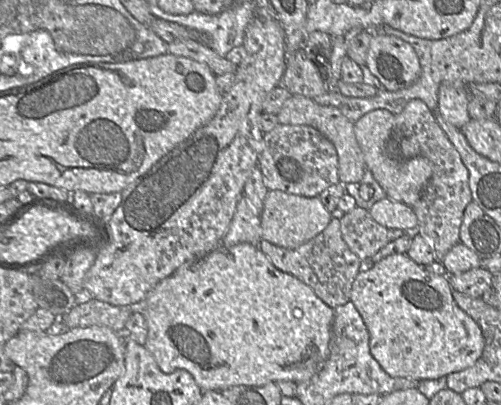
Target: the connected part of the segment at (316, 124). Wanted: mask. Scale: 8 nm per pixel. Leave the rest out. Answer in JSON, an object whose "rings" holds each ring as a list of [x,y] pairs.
{"rings":[[[293,95],[277,114],[280,125],[306,125],[318,130],[335,147],[338,156],[338,175],[341,183],[360,183],[366,169],[363,153],[354,133],[354,123],[339,109],[317,104],[312,98]]]}

